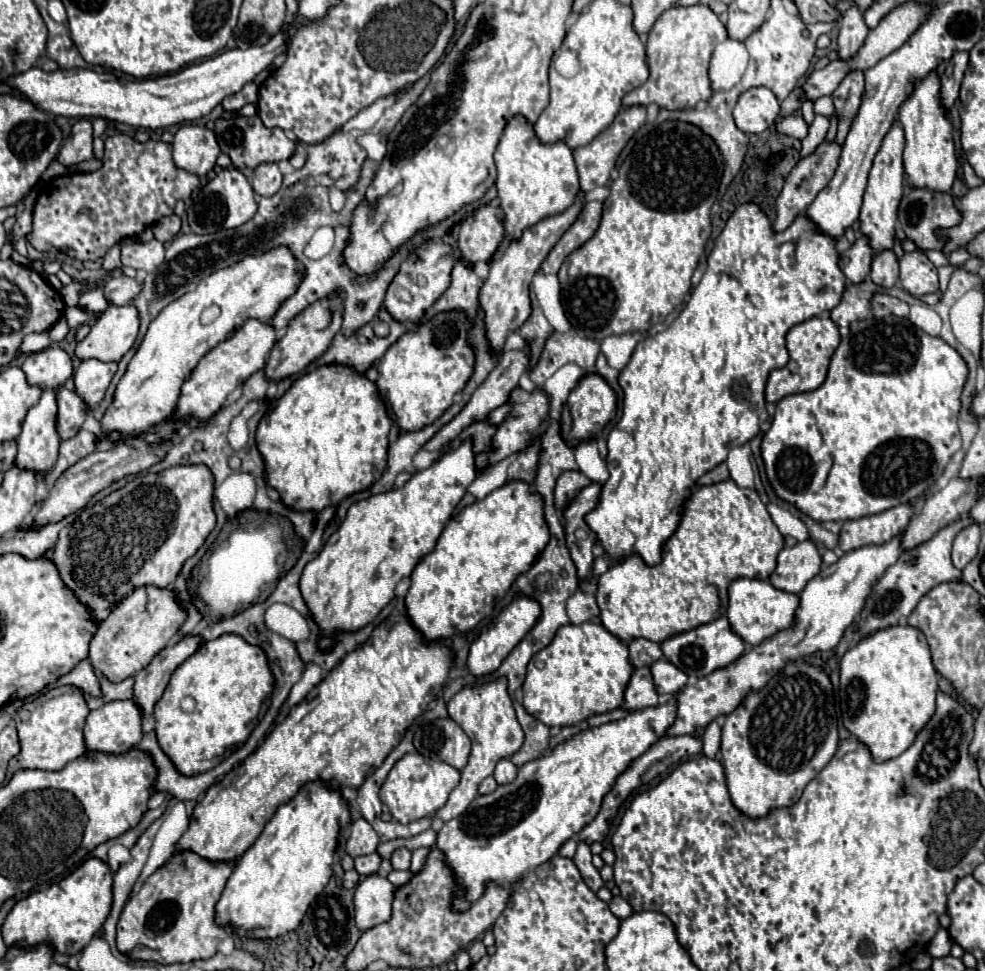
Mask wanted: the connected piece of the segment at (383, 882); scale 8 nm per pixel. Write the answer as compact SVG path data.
M368 875L358 883L354 893L354 921L360 931L390 919L394 889L396 887L380 875Z

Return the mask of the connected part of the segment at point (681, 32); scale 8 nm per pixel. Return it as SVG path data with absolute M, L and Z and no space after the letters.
M708 5L672 7L666 9L652 25L646 41L650 77L644 85L632 89L624 97L624 105L658 103L664 109L694 107L698 101L708 101L712 95L708 63L718 41L728 37L724 23Z

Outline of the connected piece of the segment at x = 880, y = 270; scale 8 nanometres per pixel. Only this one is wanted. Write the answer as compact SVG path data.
M884 249L874 255L870 277L880 287L892 287L898 281L898 259L892 249Z

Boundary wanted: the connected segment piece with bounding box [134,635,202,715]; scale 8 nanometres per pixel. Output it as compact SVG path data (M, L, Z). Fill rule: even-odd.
M186 635L180 641L170 643L168 647L164 647L142 671L138 671L134 675L136 685L134 685L134 701L138 703L138 707L142 709L144 715L150 715L156 701L162 697L170 675L174 673L174 669L184 663L190 655L196 653L196 649L200 647L202 639L198 635Z

